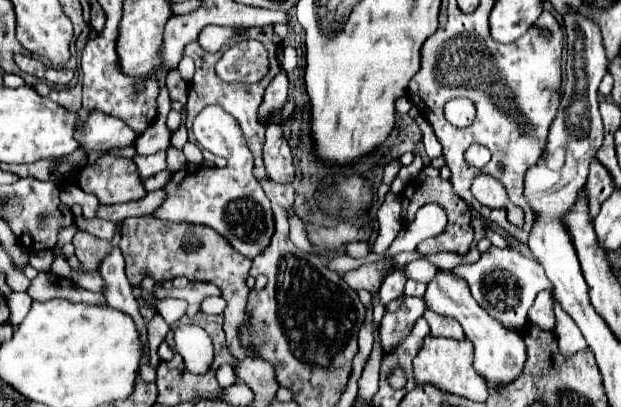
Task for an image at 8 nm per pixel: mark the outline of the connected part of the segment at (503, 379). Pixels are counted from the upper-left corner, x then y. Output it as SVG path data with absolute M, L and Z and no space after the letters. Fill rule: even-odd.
M440 268L436 272L432 282L428 284L424 300L426 300L426 306L430 310L434 310L436 314L456 318L462 324L466 338L474 344L474 368L488 382L504 386L504 384L512 382L520 374L520 370L522 370L522 366L526 362L524 338L518 332L506 330L500 322L490 318L488 312L482 310L480 304L472 298L472 294L468 290L468 284L462 278L456 278L452 274L452 270L442 270Z

